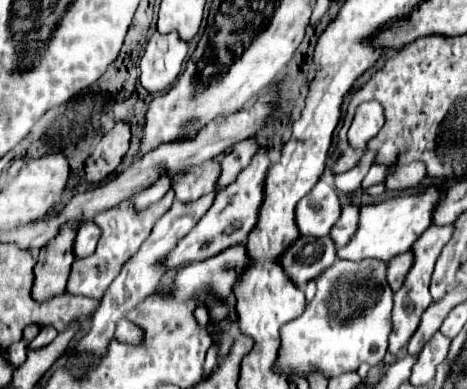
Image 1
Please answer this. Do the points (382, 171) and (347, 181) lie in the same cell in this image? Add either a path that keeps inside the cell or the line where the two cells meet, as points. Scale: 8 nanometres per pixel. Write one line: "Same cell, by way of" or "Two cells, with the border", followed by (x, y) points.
Two cells, with the border (361, 190), (361, 184), (365, 176), (367, 175), (369, 169), (371, 168), (372, 163)

